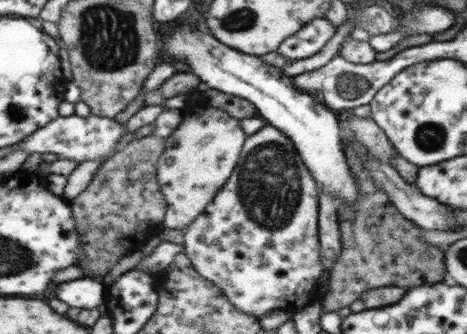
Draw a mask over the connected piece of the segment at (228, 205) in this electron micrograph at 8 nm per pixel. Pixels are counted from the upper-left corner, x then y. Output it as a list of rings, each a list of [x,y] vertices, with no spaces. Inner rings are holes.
[[[264,125],[257,133],[247,137],[244,145],[244,161],[240,161],[240,169],[236,169],[236,173],[232,172],[232,181],[228,181],[228,185],[224,185],[224,189],[220,188],[220,197],[216,197],[216,201],[212,200],[212,205],[208,204],[208,213],[204,213],[204,217],[200,217],[200,221],[196,221],[196,225],[192,225],[192,229],[186,228],[184,230],[183,244],[187,251],[186,254],[198,273],[207,278],[208,281],[216,283],[236,307],[243,310],[244,313],[261,317],[273,309],[299,311],[322,298],[319,291],[319,278],[326,269],[320,260],[318,192],[319,187],[316,185],[316,180],[312,178],[310,170],[306,168],[302,156],[296,151],[291,139],[280,132],[277,127]]]

